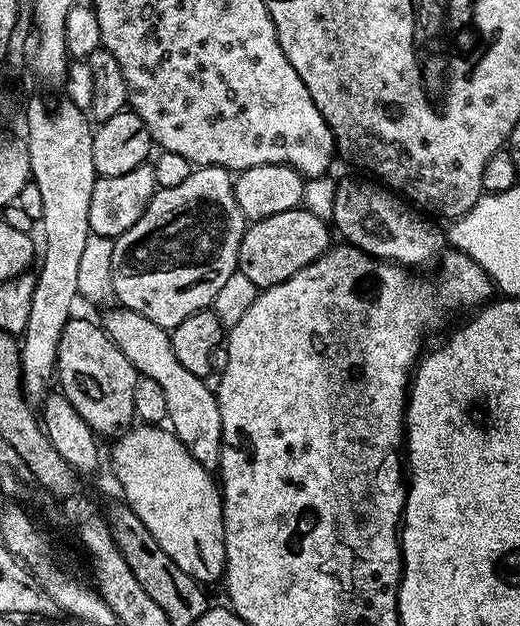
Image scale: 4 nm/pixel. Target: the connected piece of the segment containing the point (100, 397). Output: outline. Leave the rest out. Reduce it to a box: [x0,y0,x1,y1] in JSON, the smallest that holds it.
[56,316,140,440]

